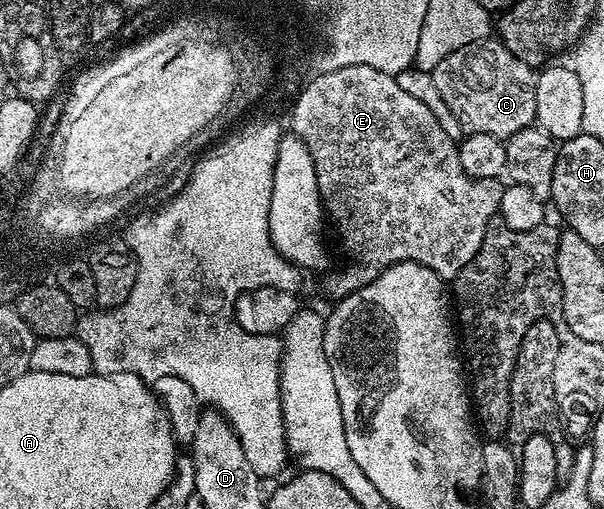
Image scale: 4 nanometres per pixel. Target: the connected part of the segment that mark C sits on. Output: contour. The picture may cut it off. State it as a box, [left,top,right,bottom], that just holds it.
[430,36,537,140]

